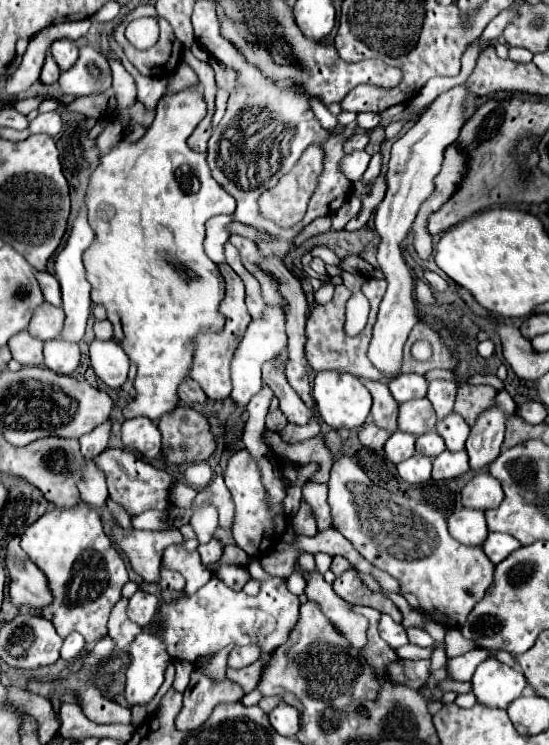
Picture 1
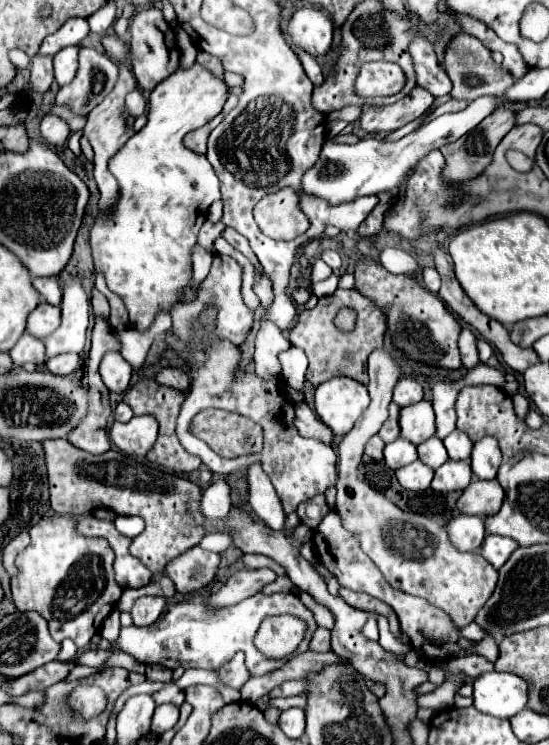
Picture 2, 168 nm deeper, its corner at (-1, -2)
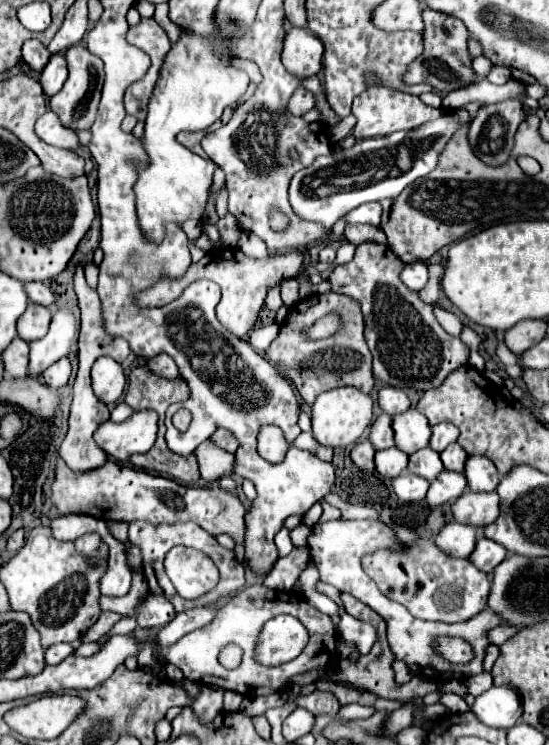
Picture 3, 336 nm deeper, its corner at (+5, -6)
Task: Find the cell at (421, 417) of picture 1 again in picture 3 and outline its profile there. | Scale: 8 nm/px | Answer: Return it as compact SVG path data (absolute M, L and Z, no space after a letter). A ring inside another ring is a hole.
M413 407L393 417L393 431L395 431L395 445L407 455L429 445L431 427L427 419Z

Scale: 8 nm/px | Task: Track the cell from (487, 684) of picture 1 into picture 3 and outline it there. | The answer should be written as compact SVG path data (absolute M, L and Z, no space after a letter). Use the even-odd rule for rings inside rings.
M493 685L491 689L475 697L471 711L481 723L489 727L509 729L519 721L523 707L517 691L511 685Z

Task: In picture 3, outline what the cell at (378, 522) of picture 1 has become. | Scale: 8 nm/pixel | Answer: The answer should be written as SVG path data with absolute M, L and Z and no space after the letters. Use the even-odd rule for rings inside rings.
M419 537L401 551L373 551L361 559L365 573L377 583L379 591L389 599L405 605L415 617L459 623L481 613L489 595L489 577L469 559L453 559L445 555L431 539Z

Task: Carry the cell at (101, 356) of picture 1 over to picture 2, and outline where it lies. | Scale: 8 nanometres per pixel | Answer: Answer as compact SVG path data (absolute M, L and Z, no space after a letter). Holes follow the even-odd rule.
M109 351L99 367L101 379L113 393L125 393L131 381L131 365L123 359L119 351Z

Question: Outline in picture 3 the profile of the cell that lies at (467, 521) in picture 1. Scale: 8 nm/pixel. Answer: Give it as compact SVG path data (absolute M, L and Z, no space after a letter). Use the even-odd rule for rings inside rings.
M457 521L447 523L435 539L441 551L445 551L451 557L469 557L475 549L475 541L477 541L477 527Z

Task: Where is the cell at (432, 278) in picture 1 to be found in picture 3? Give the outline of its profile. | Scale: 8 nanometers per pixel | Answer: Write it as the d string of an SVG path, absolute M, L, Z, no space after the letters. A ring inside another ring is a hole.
M423 261L407 263L405 269L401 271L401 281L413 291L421 291L427 285L427 279L429 279L429 271Z

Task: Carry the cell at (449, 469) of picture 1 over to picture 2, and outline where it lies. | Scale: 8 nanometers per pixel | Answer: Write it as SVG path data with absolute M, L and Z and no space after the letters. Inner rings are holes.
M449 459L447 463L443 463L435 471L431 489L439 491L439 493L465 489L471 483L471 477L473 477L473 471L471 471L469 461L453 461L453 459Z

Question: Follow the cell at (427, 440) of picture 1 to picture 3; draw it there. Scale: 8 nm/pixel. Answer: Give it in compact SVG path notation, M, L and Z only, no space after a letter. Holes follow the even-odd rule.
M425 447L425 449L419 449L413 455L409 455L407 469L415 475L421 475L421 477L433 481L443 471L443 463L441 463L441 457L437 451L433 451L431 447Z

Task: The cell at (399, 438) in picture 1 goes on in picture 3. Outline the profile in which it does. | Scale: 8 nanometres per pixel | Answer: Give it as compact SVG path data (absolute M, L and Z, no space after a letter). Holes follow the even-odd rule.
M397 447L377 451L375 453L375 467L377 467L379 475L393 479L407 469L407 453L403 453Z

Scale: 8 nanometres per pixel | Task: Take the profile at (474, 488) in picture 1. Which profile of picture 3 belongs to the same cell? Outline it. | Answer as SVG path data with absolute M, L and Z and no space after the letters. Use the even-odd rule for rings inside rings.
M465 491L453 503L453 517L455 521L485 527L499 517L499 495L493 493L473 493Z

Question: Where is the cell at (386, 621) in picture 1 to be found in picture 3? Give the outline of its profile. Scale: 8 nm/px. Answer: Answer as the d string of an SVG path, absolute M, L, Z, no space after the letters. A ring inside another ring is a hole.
M347 613L341 615L339 625L337 625L337 631L339 631L339 635L343 639L357 643L359 653L369 653L371 647L373 647L373 643L375 643L375 637L377 637L375 635L377 629L371 623L359 621L359 619L355 619L355 617L347 615Z

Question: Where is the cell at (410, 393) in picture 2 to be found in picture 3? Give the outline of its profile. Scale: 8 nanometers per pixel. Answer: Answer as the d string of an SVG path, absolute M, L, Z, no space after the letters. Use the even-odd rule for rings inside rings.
M383 387L379 391L379 407L389 415L403 413L409 409L409 405L411 405L409 397L399 387Z

